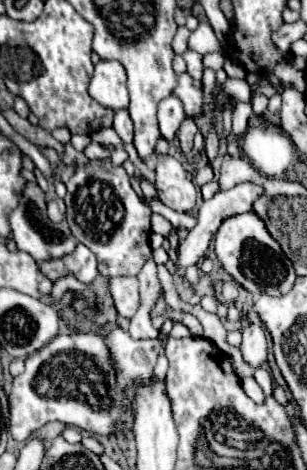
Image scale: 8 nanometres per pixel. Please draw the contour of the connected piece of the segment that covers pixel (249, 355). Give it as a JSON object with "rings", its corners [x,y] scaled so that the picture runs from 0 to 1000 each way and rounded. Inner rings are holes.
{"rings":[[[814,687],[788,700],[788,734],[782,734],[788,760],[821,781],[840,781],[873,760],[873,713],[866,700],[847,687]]]}

